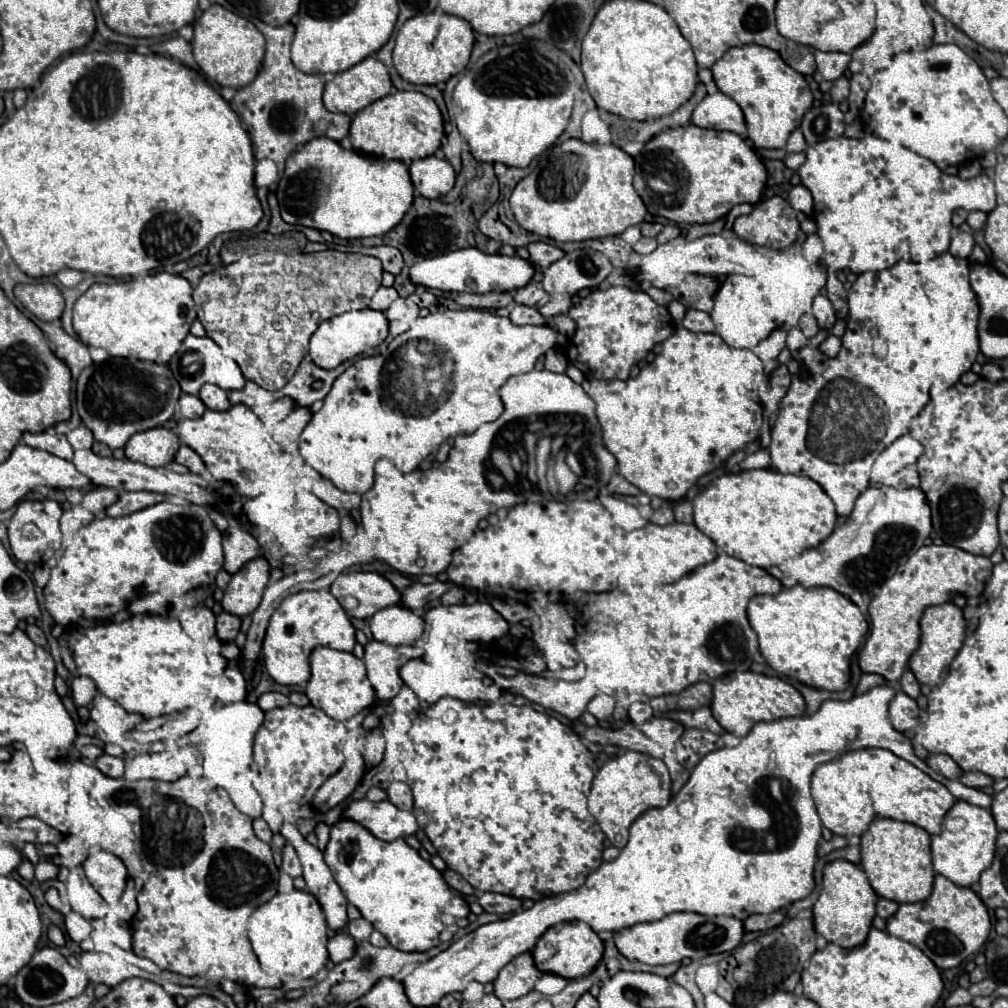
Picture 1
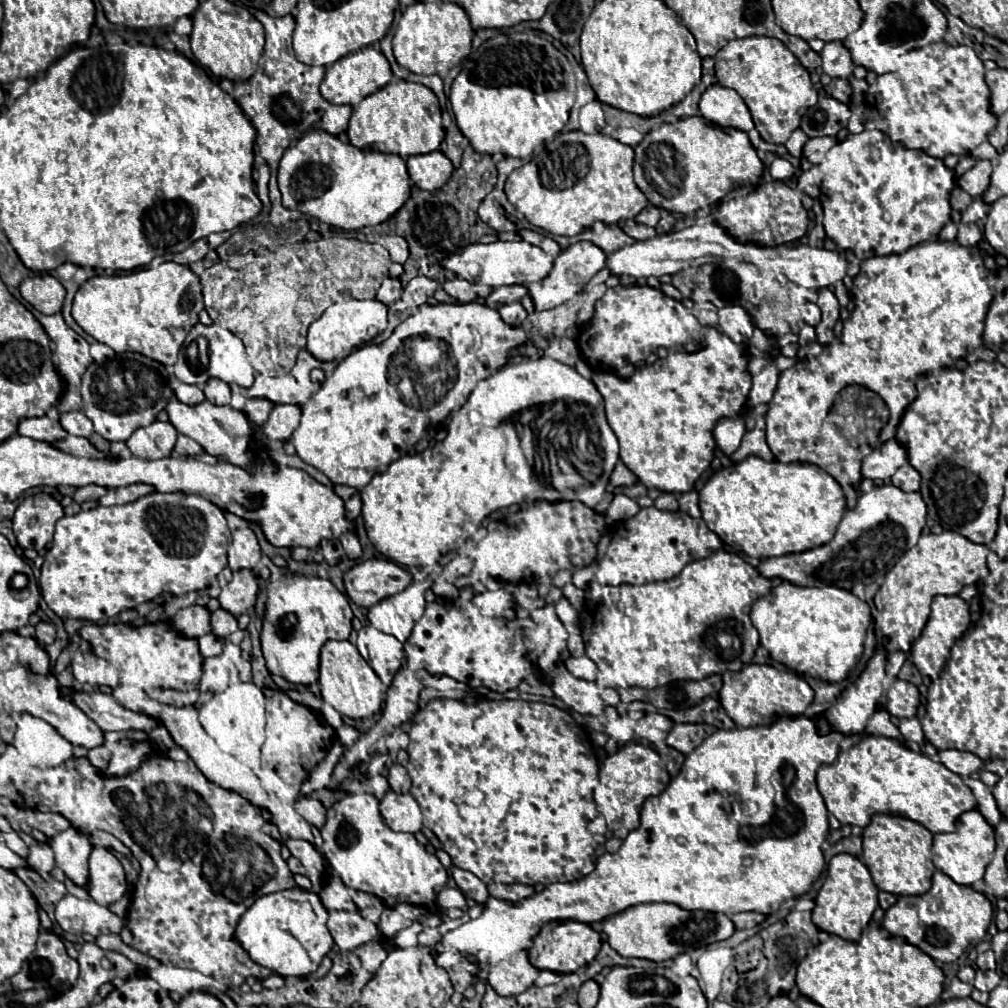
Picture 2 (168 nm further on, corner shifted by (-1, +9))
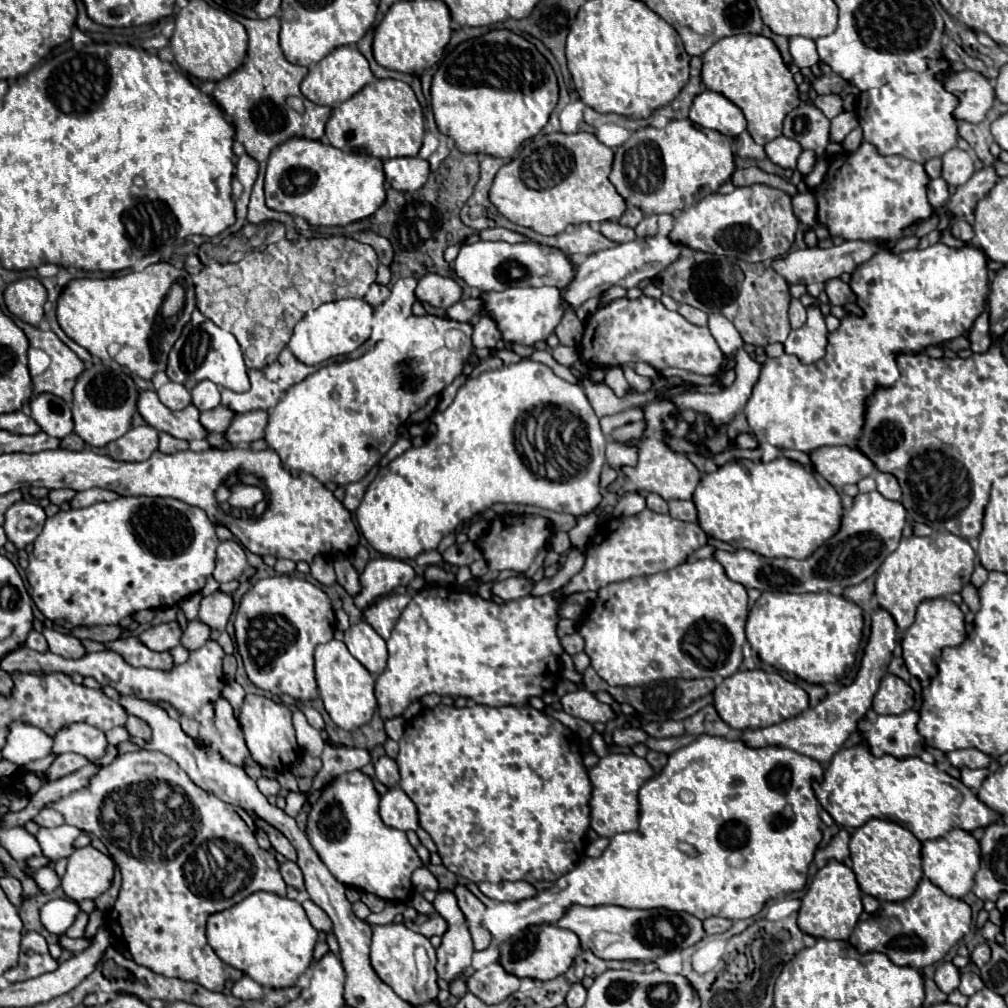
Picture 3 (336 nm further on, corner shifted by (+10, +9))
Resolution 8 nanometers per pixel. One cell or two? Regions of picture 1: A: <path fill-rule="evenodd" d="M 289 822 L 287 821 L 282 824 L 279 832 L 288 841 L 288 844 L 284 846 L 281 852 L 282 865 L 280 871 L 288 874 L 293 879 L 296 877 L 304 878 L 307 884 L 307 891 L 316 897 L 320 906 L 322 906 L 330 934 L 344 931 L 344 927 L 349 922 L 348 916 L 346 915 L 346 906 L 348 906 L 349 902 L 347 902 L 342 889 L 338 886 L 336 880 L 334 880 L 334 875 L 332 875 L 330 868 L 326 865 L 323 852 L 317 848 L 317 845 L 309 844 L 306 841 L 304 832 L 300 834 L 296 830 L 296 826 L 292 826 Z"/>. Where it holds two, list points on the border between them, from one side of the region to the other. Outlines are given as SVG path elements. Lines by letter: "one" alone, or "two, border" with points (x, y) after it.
A: two, border (288, 843), (295, 849), (303, 876)

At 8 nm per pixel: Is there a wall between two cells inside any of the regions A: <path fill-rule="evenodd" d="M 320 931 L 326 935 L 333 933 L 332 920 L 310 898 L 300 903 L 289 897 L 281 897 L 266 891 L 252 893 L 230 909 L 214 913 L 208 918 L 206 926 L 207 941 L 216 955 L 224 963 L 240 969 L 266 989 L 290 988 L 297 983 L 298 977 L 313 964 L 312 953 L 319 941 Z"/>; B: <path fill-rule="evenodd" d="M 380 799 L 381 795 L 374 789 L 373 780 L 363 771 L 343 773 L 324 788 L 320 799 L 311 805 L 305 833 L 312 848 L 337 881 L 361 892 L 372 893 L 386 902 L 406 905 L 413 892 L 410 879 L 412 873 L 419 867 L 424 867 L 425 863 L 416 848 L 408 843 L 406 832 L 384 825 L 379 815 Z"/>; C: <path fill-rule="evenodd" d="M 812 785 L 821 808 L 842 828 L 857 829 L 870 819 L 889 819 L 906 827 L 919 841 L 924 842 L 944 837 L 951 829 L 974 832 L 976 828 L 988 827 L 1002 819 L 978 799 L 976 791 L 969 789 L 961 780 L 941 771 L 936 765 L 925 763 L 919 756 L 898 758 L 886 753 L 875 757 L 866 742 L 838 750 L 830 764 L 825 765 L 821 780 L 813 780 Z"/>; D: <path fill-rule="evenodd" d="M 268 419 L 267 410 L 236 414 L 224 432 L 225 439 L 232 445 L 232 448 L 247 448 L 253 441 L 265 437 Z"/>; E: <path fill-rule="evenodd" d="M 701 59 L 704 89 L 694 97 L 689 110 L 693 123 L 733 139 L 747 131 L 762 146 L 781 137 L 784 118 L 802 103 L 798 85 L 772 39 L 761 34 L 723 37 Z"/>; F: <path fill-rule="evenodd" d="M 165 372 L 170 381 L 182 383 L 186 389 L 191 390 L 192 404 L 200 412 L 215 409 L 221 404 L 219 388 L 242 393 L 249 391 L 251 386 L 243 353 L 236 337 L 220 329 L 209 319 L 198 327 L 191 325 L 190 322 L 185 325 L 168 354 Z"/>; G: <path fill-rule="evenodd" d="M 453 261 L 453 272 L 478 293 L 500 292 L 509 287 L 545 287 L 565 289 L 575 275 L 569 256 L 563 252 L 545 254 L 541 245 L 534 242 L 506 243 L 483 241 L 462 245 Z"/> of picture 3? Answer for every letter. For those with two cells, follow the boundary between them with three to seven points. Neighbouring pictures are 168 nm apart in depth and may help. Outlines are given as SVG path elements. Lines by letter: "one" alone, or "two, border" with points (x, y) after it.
A: two, border (301, 903), (307, 919), (318, 931)
B: one
C: one
D: one
E: two, border (704, 89), (720, 92), (728, 98), (741, 111), (745, 118), (747, 130)
F: two, border (219, 387), (211, 380), (204, 379), (200, 380), (191, 390)
G: one

